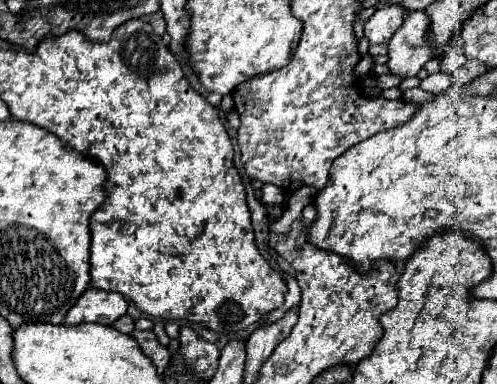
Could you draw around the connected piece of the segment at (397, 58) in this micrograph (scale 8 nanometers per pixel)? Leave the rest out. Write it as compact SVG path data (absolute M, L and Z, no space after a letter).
M409 12L405 16L403 26L389 40L389 68L391 74L409 78L417 76L417 72L433 60L433 52L429 52L425 44L425 28L429 26L429 16L425 12Z

